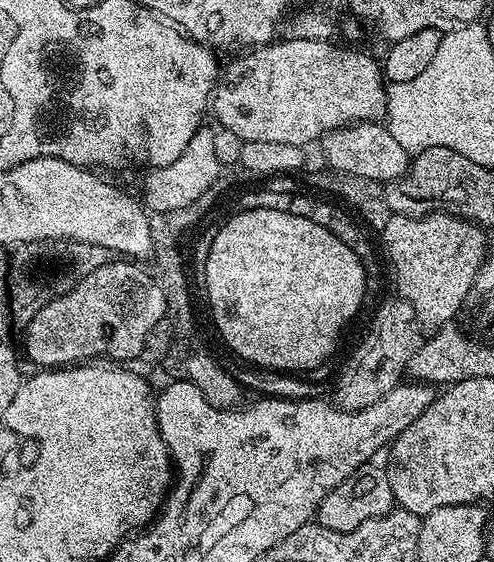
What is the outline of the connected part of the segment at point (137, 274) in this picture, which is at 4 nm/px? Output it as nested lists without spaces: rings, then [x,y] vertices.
[[[108,259],[67,293],[52,298],[25,330],[27,357],[35,367],[70,367],[92,359],[131,363],[134,357],[142,358],[149,331],[167,316],[167,299],[164,286],[139,265],[131,259]]]

